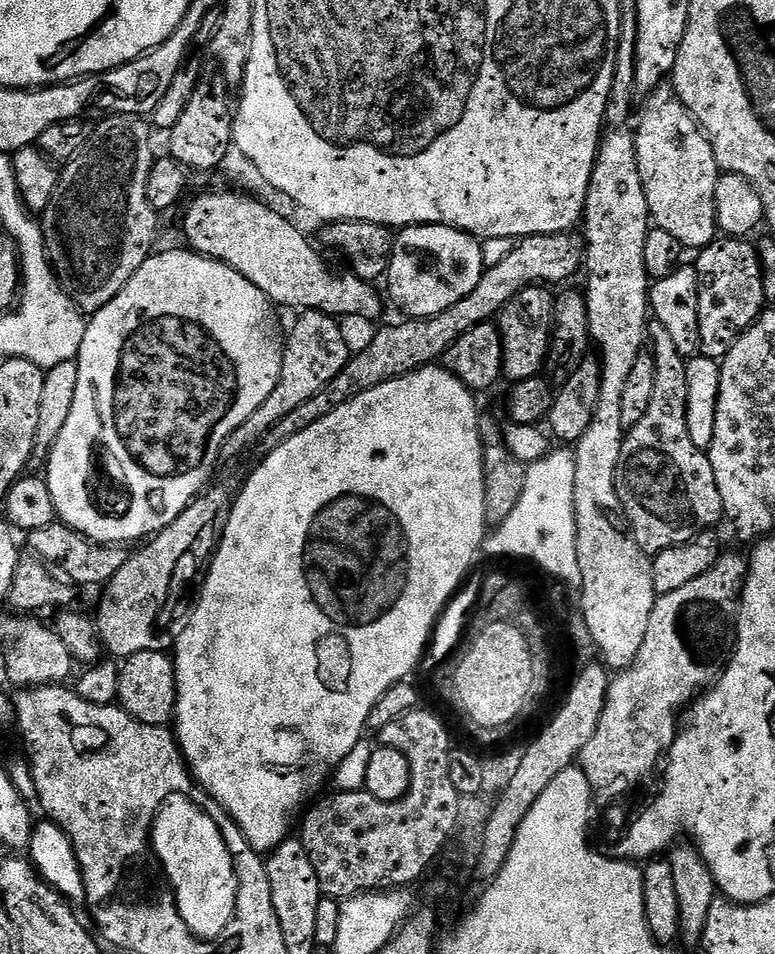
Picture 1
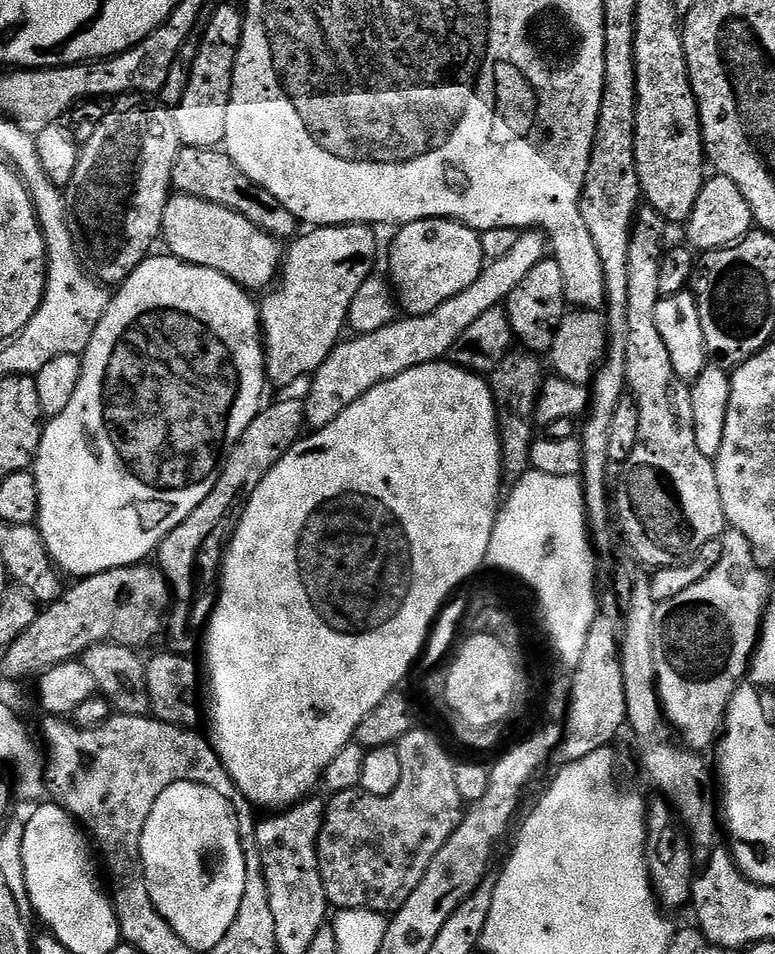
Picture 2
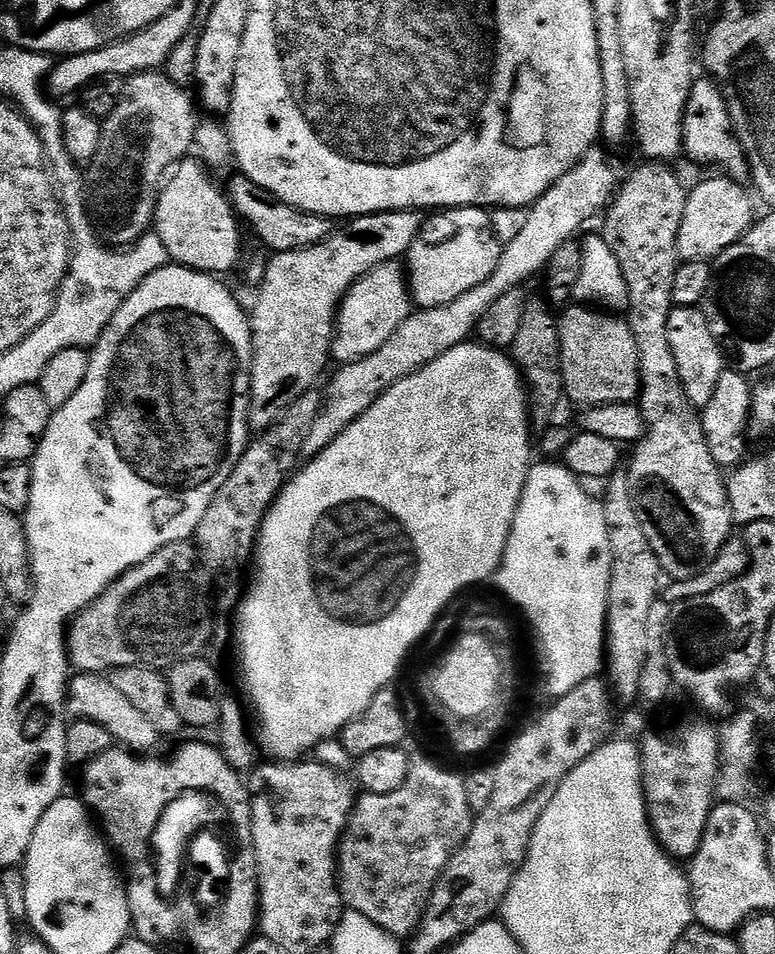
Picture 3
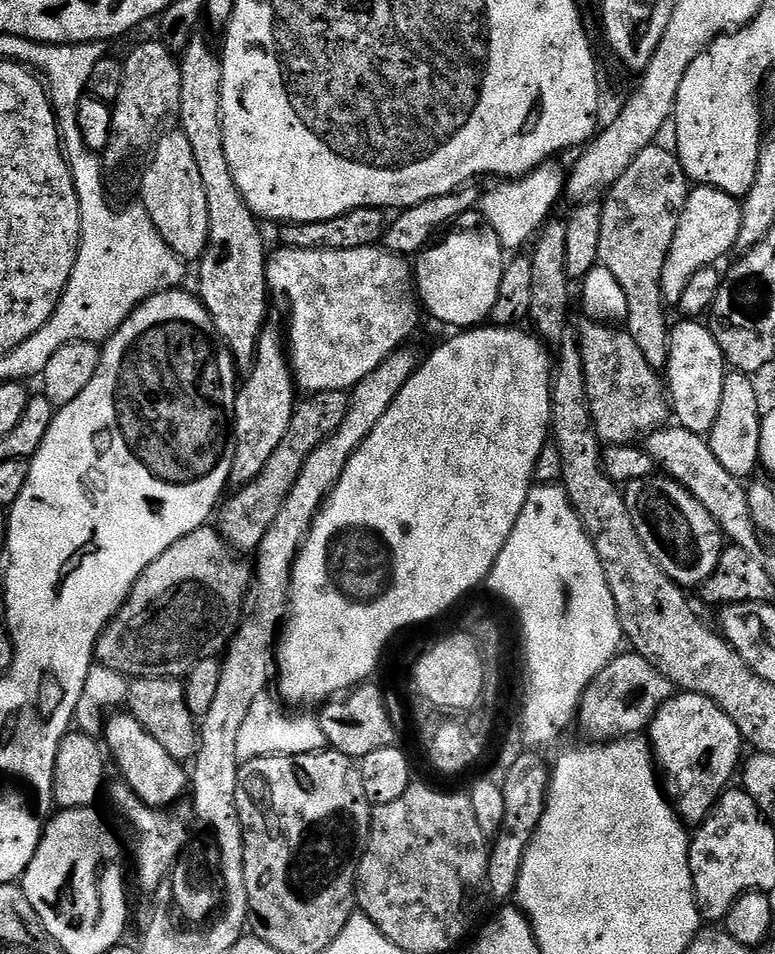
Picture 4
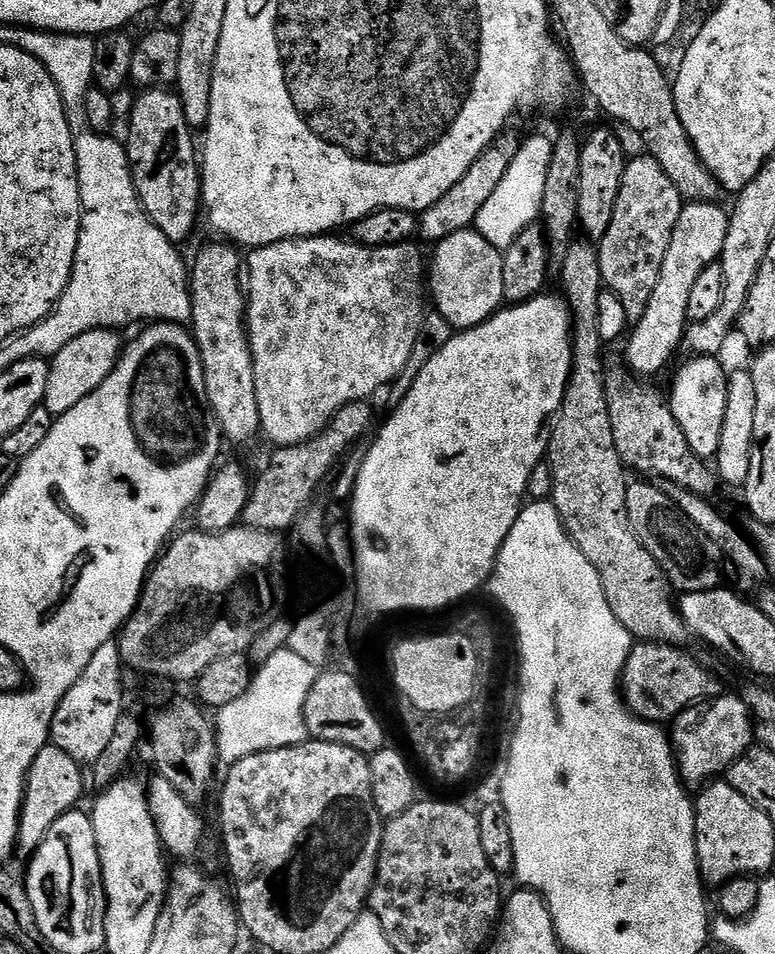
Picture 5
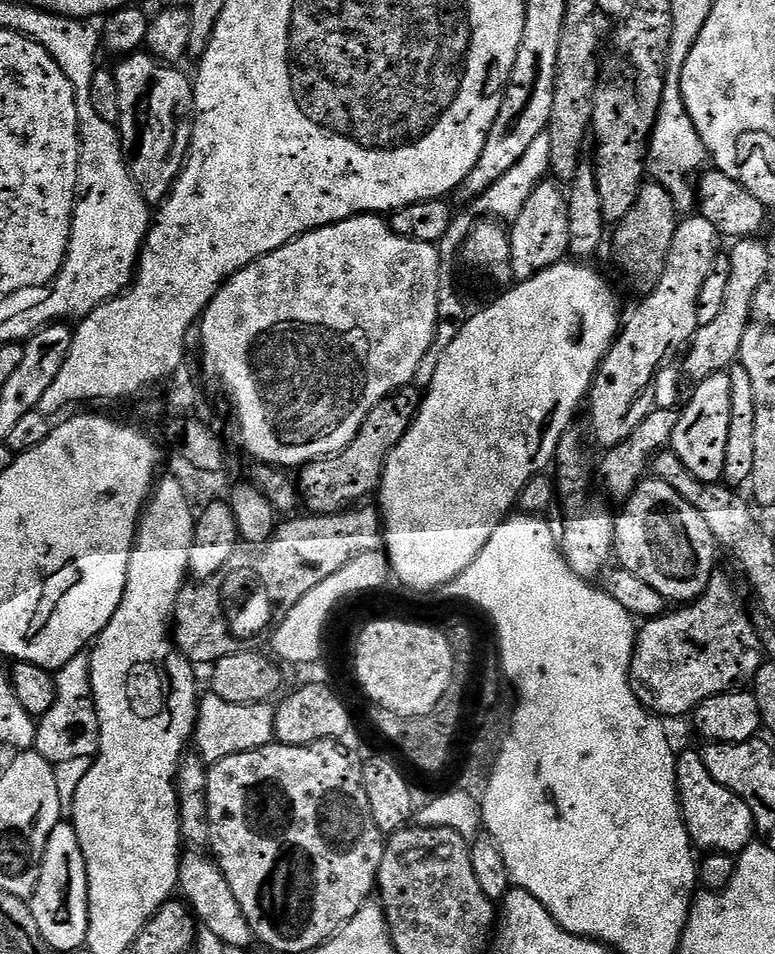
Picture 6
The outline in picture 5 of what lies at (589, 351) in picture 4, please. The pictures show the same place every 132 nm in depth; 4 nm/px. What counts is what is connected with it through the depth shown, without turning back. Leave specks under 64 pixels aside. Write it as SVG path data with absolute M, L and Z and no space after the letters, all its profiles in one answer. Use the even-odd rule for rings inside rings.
M621 368L613 372L611 369L605 375L604 389L610 426L614 430L614 446L625 469L632 471L633 468L644 475L641 477L656 482L665 480L677 483L698 496L714 497L718 477L705 461L694 454L694 450L690 450L690 442L686 442L686 434L682 434L682 426L678 426L665 393L663 396L658 389L648 385L651 383Z

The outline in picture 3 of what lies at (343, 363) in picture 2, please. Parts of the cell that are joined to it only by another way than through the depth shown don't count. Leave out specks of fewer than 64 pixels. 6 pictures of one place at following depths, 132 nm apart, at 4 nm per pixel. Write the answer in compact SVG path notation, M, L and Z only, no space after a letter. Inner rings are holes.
M593 146L566 175L550 186L550 190L546 190L546 194L542 194L542 198L530 205L525 228L514 237L514 242L501 247L498 266L494 266L494 274L490 274L486 282L474 286L474 290L466 290L462 298L454 298L454 302L446 302L446 306L413 311L406 322L402 322L402 326L398 326L398 330L394 330L394 334L390 334L390 338L374 350L374 354L366 354L337 367L328 384L322 410L314 420L314 426L310 426L306 442L302 442L305 457L322 454L322 450L326 450L326 446L330 446L334 438L346 430L346 426L362 418L362 414L366 414L366 410L370 410L370 406L374 406L374 402L378 402L380 395L390 390L390 386L422 370L422 366L434 362L434 358L442 358L446 350L454 350L454 346L465 343L475 333L482 314L486 314L486 310L490 310L502 294L524 288L531 276L539 277L547 269L550 258L554 258L554 250L573 239L577 235L575 232L587 220L594 219L596 215L597 219L607 209L617 191L618 176L616 180L616 172L603 150L603 147Z

